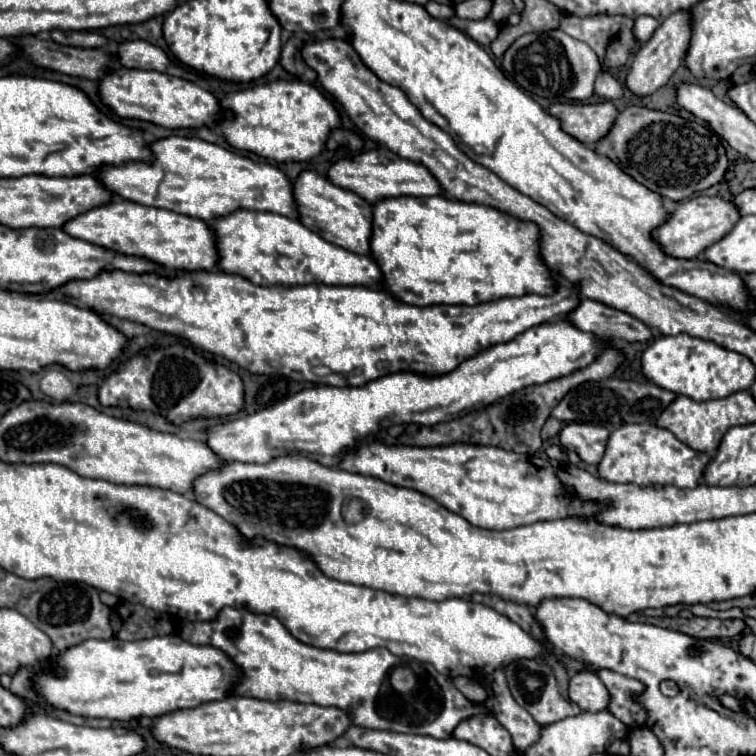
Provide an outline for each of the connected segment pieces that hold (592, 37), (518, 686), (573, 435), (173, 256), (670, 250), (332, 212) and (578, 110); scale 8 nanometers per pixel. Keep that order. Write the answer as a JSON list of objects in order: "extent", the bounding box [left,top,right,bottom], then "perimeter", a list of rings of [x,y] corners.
[{"extent":[558,15,638,69],"perimeter":[[[562,15],[558,29],[568,33],[574,39],[580,39],[588,43],[594,53],[598,55],[604,69],[618,69],[628,65],[632,55],[638,51],[638,39],[634,37],[634,19],[624,15],[596,15],[596,17],[574,17],[574,15]]]},{"extent":[504,655,580,727],"perimeter":[[[550,655],[546,659],[538,659],[538,661],[526,659],[526,661],[512,663],[504,669],[504,673],[506,673],[508,685],[510,685],[510,691],[512,691],[512,697],[516,699],[516,703],[520,707],[524,707],[542,727],[580,713],[580,707],[568,699],[568,679],[570,677],[568,677],[566,669],[556,661],[554,655]]]},{"extent":[560,423,608,465],"perimeter":[[[566,423],[560,431],[560,445],[578,453],[584,463],[598,465],[608,441],[608,429],[588,423]]]},{"extent":[62,199,218,271],"perimeter":[[[114,199],[106,205],[94,207],[66,221],[62,229],[76,239],[82,239],[106,249],[114,249],[124,255],[152,259],[170,271],[210,271],[216,267],[216,261],[218,261],[214,237],[206,221],[178,215],[166,209],[144,207],[124,199]]]},{"extent":[652,197,740,259],"perimeter":[[[692,197],[688,201],[678,203],[678,207],[670,213],[670,217],[652,231],[652,239],[668,257],[676,259],[696,259],[702,251],[722,239],[734,223],[740,219],[740,213],[734,209],[732,201],[724,201],[718,197]]]},{"extent":[294,171,372,255],"perimeter":[[[302,171],[294,179],[294,201],[298,211],[298,221],[308,227],[310,231],[318,233],[328,243],[334,243],[338,247],[344,247],[352,253],[366,255],[368,253],[368,241],[372,233],[372,205],[358,197],[356,193],[336,187],[326,177],[318,175],[316,171]]]},{"extent":[548,101,618,147],"perimeter":[[[612,101],[588,105],[588,103],[555,103],[550,105],[548,113],[556,119],[560,119],[562,131],[584,143],[586,147],[592,147],[596,141],[600,141],[612,127],[618,111],[612,105]]]}]

